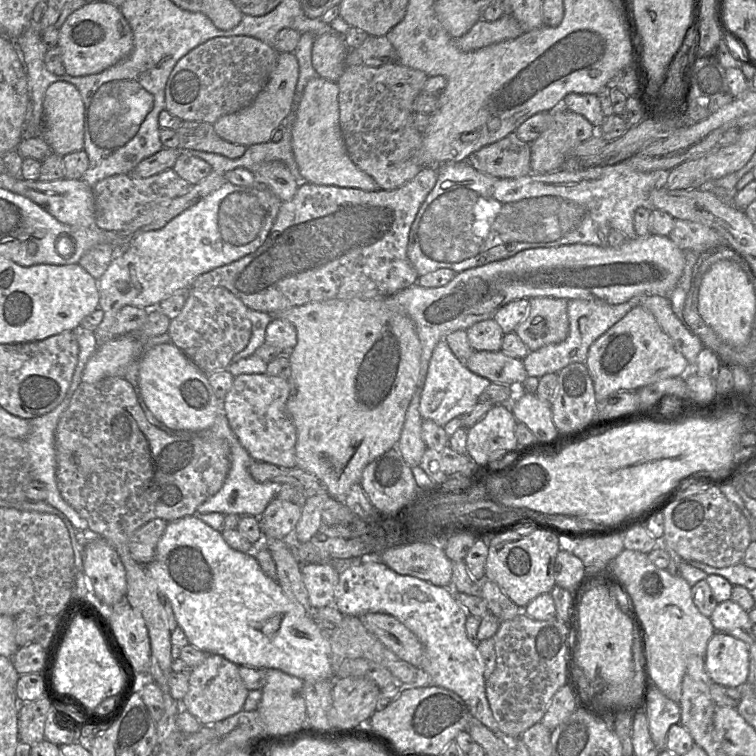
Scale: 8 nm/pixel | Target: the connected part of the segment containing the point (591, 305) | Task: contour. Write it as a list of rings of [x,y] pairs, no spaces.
[[[634,296],[627,302],[617,305],[587,299],[568,300],[569,334],[567,338],[560,343],[548,344],[536,351],[529,352],[522,360],[528,376],[541,378],[548,373],[558,373],[571,363],[585,362],[591,344],[620,321],[632,308],[640,306],[642,299],[643,296]]]

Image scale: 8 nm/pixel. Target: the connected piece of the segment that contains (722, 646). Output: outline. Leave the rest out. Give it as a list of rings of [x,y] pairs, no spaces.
[[[714,632],[707,644],[704,663],[714,683],[731,688],[739,687],[748,679],[748,646],[731,635]]]

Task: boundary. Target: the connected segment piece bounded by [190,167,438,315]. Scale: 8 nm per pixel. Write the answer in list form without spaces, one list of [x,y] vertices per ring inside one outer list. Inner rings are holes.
[[[426,167],[406,184],[393,190],[366,191],[357,188],[345,188],[332,185],[317,185],[312,183],[300,184],[294,197],[289,201],[283,201],[275,219],[274,225],[266,238],[255,252],[248,254],[227,265],[215,268],[203,275],[200,275],[192,283],[192,289],[210,289],[213,287],[223,287],[237,297],[248,309],[274,314],[292,307],[302,306],[311,302],[326,301],[332,299],[353,299],[353,298],[372,298],[386,297],[393,295],[409,286],[417,283],[418,273],[411,264],[407,256],[407,246],[409,232],[427,195],[437,182],[437,167]]]

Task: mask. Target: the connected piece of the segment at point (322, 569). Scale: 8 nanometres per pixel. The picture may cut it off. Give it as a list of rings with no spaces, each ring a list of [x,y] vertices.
[[[301,564],[301,574],[314,609],[334,605],[339,572],[330,564]]]

